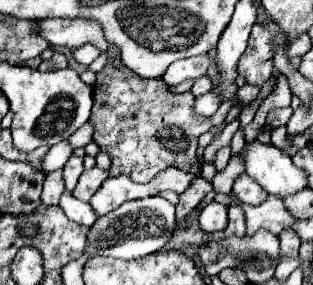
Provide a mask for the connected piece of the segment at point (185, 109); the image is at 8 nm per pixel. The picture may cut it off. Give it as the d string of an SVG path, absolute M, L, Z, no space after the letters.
M108 45L108 63L96 75L94 107L90 119L96 125L94 141L98 143L100 151L112 159L110 175L128 175L136 183L148 183L168 167L198 175L198 137L222 124L228 112L239 103L223 102L211 118L202 117L194 111L192 93L172 93L162 77L142 79L128 67L114 65L118 51L120 49L116 45Z

